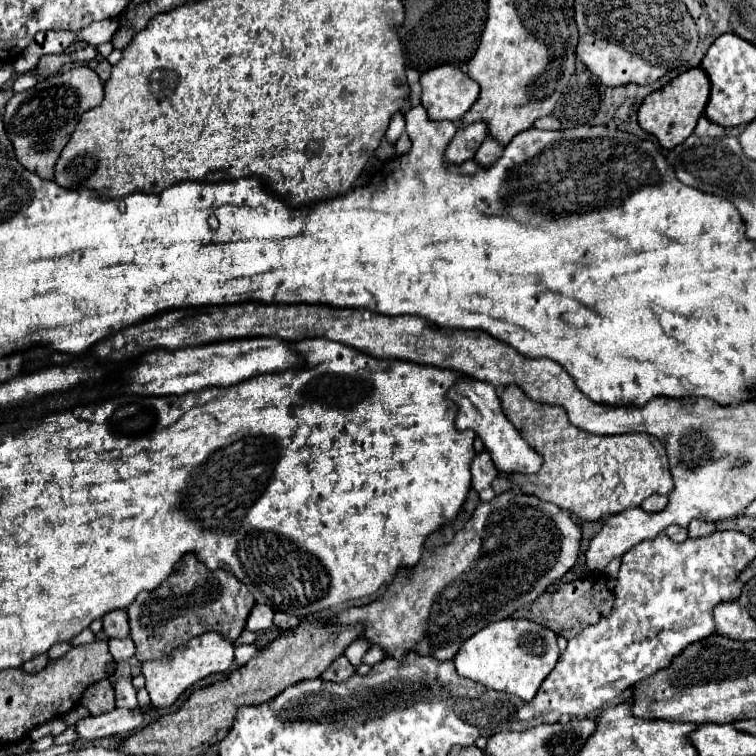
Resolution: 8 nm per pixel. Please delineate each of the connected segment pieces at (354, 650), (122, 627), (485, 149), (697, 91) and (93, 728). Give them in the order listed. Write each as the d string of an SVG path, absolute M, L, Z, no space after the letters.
M360 637L360 639L356 639L354 643L350 643L350 645L346 647L344 655L346 655L346 659L348 659L354 667L358 667L360 661L362 661L362 655L368 651L368 647L370 647L370 641L364 639L364 637Z
M116 609L116 611L110 611L102 617L102 631L108 635L108 637L118 637L118 639L124 639L128 637L128 615L124 609Z
M486 137L486 139L484 139L484 143L480 145L480 149L476 151L474 161L476 161L478 165L482 165L482 167L490 167L494 161L498 161L498 159L500 159L502 151L504 151L504 147L502 147L502 145L498 145L492 137Z
M698 67L688 69L688 71L680 73L678 77L674 77L670 83L666 83L662 89L650 93L642 101L642 105L638 109L638 125L644 131L652 133L664 149L672 149L672 147L684 143L684 139L694 133L694 127L708 103L708 95L710 95L710 81L708 81L706 73Z
M114 709L98 717L84 717L74 727L78 739L90 741L90 739L102 739L122 733L126 735L130 731L136 731L140 725L142 725L140 709Z

